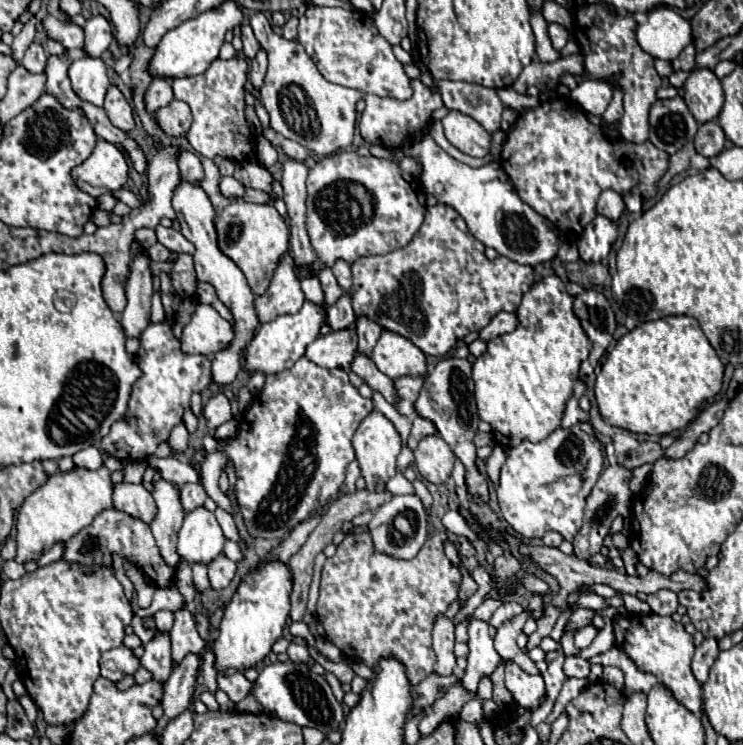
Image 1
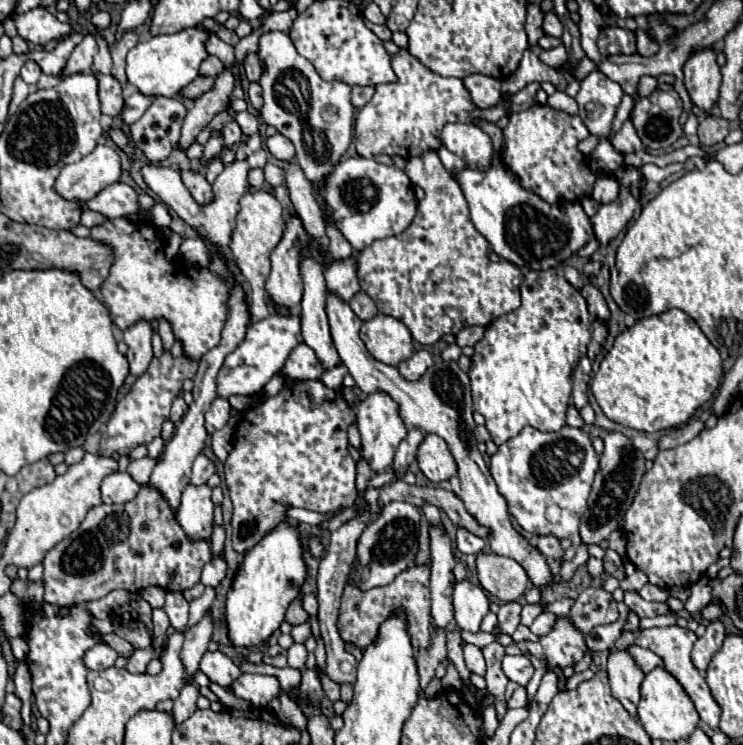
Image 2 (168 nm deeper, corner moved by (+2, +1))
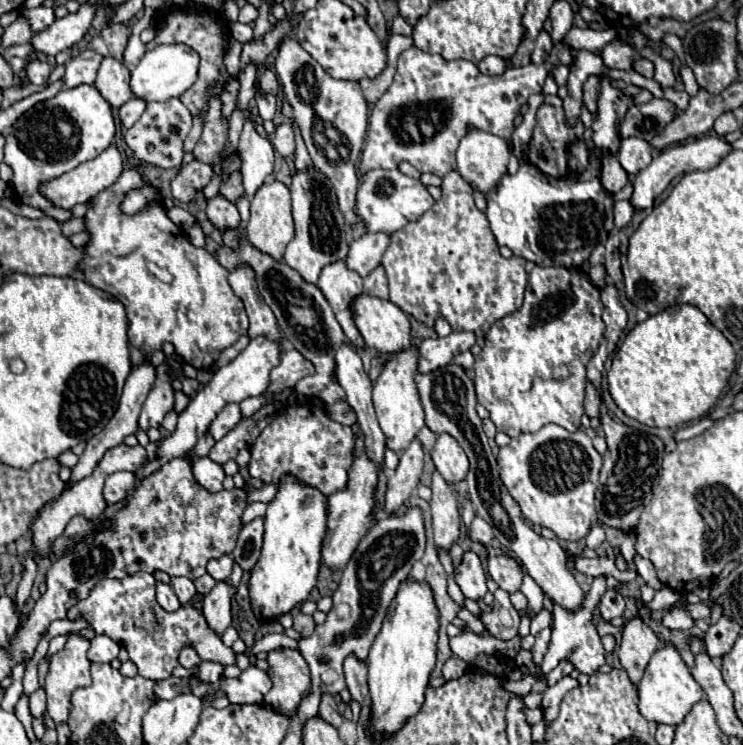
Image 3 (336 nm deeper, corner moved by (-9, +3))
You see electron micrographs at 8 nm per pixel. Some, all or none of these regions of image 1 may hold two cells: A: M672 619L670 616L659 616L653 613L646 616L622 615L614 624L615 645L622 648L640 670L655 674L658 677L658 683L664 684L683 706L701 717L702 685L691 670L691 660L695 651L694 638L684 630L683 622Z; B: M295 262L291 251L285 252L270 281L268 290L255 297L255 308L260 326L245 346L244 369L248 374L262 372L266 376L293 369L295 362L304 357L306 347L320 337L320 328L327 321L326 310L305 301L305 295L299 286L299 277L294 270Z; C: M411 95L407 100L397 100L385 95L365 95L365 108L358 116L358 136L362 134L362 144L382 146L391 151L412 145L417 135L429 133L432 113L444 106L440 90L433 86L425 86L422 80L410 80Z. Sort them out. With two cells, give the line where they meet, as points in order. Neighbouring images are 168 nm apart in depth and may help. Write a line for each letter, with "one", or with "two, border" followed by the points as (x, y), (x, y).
A: one
B: two, border (304, 300), (303, 304), (293, 313), (278, 314), (273, 319), (261, 323)
C: one

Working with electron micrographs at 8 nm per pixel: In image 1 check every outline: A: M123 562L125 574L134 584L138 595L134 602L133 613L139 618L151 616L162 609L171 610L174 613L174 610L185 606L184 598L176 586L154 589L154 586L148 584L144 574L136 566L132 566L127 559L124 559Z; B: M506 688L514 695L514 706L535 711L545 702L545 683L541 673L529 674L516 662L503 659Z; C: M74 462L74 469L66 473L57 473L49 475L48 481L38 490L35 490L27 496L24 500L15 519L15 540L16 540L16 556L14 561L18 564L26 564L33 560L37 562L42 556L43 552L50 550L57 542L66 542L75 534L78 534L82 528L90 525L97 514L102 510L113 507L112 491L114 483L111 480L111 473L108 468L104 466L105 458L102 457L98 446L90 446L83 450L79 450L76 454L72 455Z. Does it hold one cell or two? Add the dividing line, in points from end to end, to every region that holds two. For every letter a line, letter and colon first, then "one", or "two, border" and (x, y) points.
A: two, border (155, 589), (149, 606), (144, 608), (134, 606)
B: one
C: two, border (103, 465), (95, 469), (75, 466)

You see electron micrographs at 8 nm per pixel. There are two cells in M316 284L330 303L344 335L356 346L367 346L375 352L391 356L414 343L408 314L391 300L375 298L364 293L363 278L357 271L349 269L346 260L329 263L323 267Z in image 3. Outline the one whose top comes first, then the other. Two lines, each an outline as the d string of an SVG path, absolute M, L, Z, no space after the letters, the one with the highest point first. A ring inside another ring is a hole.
M340 260L323 267L316 284L330 303L344 335L356 346L365 346L350 309L351 300L364 292L363 278L349 269L346 260Z
M362 292L350 303L353 323L361 333L365 346L375 352L386 353L388 356L398 353L411 346L414 341L411 335L410 321L400 307L388 299L375 298Z

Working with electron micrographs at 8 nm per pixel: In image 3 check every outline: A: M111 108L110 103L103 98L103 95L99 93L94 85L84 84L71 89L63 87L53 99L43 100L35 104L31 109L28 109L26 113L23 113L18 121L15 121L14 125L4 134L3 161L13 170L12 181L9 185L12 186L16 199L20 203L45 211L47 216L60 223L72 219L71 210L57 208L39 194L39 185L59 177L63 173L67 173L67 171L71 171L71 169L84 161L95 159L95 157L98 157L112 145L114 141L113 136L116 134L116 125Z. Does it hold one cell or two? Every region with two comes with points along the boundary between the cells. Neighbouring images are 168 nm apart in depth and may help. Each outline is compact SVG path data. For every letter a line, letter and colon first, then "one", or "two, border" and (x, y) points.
A: one

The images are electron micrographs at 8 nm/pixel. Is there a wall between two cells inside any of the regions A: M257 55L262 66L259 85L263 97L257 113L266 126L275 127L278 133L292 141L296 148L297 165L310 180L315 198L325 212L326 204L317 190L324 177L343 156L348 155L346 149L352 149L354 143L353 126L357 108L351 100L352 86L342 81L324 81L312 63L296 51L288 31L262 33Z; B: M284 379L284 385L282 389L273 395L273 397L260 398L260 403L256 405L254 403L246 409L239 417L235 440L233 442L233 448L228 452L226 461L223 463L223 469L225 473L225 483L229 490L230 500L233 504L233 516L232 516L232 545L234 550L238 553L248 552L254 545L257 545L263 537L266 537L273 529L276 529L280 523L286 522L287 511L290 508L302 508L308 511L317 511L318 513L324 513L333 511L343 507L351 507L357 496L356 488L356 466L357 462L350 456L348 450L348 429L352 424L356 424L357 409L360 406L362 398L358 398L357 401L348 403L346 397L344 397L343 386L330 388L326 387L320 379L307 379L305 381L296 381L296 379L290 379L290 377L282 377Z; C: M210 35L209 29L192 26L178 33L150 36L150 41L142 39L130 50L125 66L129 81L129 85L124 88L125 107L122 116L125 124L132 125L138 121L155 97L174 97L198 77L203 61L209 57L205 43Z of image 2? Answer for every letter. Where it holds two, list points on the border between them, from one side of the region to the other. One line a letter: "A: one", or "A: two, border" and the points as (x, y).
A: one
B: one
C: two, border (129, 84), (134, 85), (145, 95), (155, 96)

